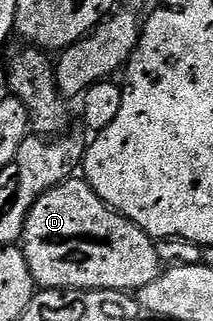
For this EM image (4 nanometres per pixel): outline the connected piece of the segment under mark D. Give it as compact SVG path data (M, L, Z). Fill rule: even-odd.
M80 176L51 187L31 207L21 232L19 248L25 254L34 286L46 289L120 289L147 287L163 272L154 238L95 195Z

